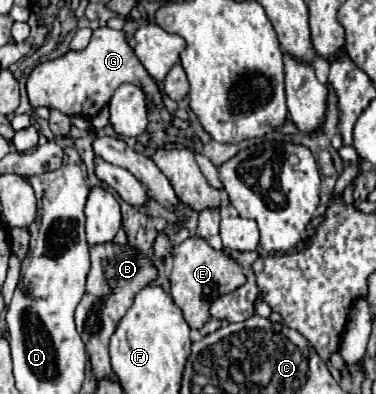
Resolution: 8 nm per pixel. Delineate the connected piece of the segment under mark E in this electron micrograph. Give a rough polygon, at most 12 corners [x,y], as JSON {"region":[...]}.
{"region":[[202,238],[172,250],[170,294],[190,328],[246,282]]}

